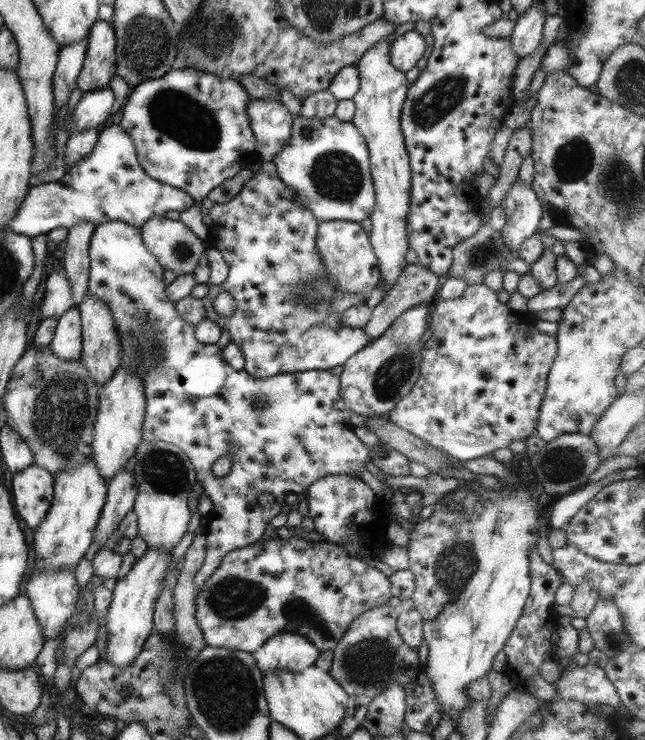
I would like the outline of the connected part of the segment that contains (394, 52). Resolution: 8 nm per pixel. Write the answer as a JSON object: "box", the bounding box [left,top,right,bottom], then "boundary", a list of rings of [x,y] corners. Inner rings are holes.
{"box":[388,29,425,73],"boundary":[[[411,29],[390,42],[388,63],[395,70],[405,73],[423,56],[423,50],[425,50],[423,36]]]}

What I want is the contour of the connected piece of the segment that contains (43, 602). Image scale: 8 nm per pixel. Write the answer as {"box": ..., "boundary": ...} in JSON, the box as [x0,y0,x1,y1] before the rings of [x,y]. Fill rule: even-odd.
{"box":[25,570,77,640],"boundary":[[[34,570],[25,584],[25,596],[31,603],[33,616],[39,625],[39,632],[44,640],[57,636],[62,628],[70,622],[70,616],[75,609],[77,600],[77,582],[73,574],[74,570]]]}

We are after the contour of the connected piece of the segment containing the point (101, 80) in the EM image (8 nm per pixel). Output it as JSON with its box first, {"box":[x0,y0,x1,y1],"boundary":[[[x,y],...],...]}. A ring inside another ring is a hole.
{"box":[76,19,115,93],"boundary":[[[97,19],[88,30],[86,49],[76,87],[80,93],[108,86],[114,72],[115,37],[108,22]]]}

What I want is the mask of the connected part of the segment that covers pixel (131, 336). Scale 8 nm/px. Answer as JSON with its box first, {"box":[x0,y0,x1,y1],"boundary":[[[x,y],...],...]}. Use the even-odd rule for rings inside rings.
{"box":[88,221,372,596],"boundary":[[[105,221],[103,224],[95,225],[89,241],[88,257],[90,260],[88,292],[95,299],[103,300],[103,303],[107,305],[107,309],[111,312],[111,318],[113,318],[113,323],[115,323],[115,333],[117,333],[117,339],[119,339],[119,367],[127,369],[127,366],[129,366],[131,371],[133,371],[131,375],[137,377],[142,383],[145,403],[141,430],[142,440],[147,440],[147,442],[151,442],[151,440],[167,442],[183,451],[187,455],[189,462],[193,465],[196,472],[196,481],[201,484],[202,492],[212,502],[212,509],[207,514],[208,520],[206,521],[206,529],[203,534],[206,538],[206,553],[203,564],[199,567],[193,578],[194,587],[196,588],[194,596],[197,596],[203,588],[203,583],[211,577],[213,570],[219,566],[221,559],[227,553],[262,540],[261,534],[263,534],[263,530],[265,530],[269,520],[288,509],[285,503],[285,496],[287,494],[302,496],[307,487],[312,482],[315,482],[315,479],[323,478],[330,474],[348,474],[349,476],[359,477],[359,472],[371,460],[372,452],[355,437],[354,428],[349,423],[349,407],[341,400],[339,394],[340,383],[337,376],[331,375],[329,371],[305,370],[299,373],[275,374],[275,376],[269,378],[253,378],[253,376],[249,376],[243,370],[233,370],[233,368],[230,368],[223,361],[221,350],[215,345],[199,343],[194,338],[193,325],[187,324],[183,318],[177,316],[174,302],[171,302],[171,299],[167,299],[167,296],[163,294],[164,290],[166,290],[166,284],[162,279],[164,268],[143,244],[140,228],[135,228],[123,221]],[[227,450],[235,450],[232,455],[229,472],[220,477],[213,475],[211,473],[213,462],[221,458],[223,454],[226,454]],[[261,491],[270,492],[274,496],[274,505],[269,510],[261,510],[256,506],[255,497],[257,492]]]}

